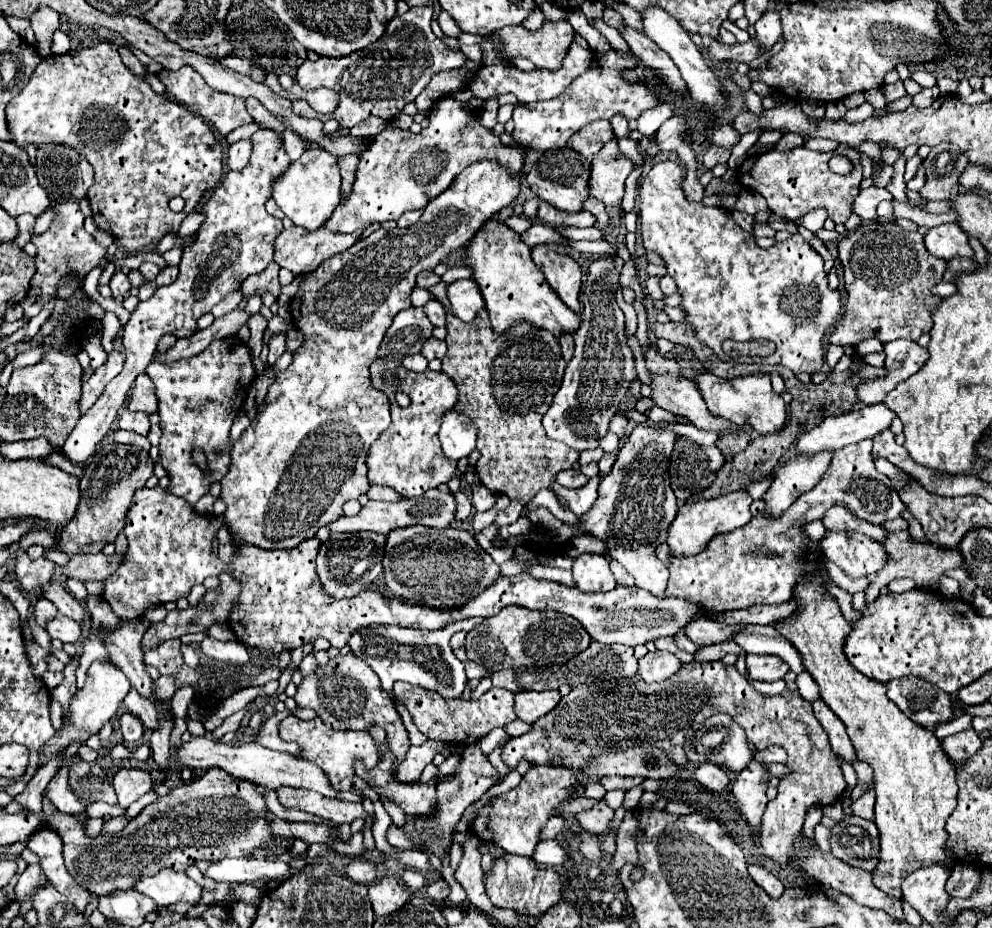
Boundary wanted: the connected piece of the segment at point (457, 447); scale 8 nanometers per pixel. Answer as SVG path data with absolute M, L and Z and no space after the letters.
M450 410L440 426L440 444L446 458L458 462L476 448L476 426L462 414Z

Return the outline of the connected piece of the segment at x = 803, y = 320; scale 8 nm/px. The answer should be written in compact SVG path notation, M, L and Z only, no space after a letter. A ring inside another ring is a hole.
M670 160L656 162L640 182L638 198L644 246L646 250L656 250L666 260L668 274L676 280L678 294L682 296L680 308L686 312L682 322L690 324L696 340L712 348L714 354L723 361L730 359L722 350L722 342L726 338L742 342L768 338L776 344L776 352L772 356L742 358L742 362L782 364L796 374L818 372L824 366L824 338L842 316L842 294L840 290L832 290L828 286L828 274L824 270L822 256L798 232L794 232L788 240L776 242L772 248L762 250L752 234L734 222L728 210L688 202L680 188L682 180L684 170L680 164Z

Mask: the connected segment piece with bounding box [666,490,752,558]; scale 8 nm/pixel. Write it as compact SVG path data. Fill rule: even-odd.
M746 490L740 492L732 492L726 496L718 496L712 500L700 500L696 504L686 504L678 510L674 522L668 528L668 538L666 544L670 548L670 556L682 558L682 556L692 556L692 554L700 554L708 542L718 536L718 534L728 534L740 526L744 526L746 522L752 520L750 514L750 504L752 498Z

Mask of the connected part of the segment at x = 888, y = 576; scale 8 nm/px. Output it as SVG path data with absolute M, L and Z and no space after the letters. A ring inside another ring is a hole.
M892 532L892 538L888 538L888 542L884 542L882 546L888 550L888 554L892 554L892 562L888 562L888 566L884 570L868 576L870 578L870 586L866 590L868 602L872 602L878 596L878 590L894 578L912 578L918 588L938 588L944 572L952 570L952 568L960 568L964 562L964 556L958 546L942 548L942 546L936 546L930 542L918 542L912 538L910 532Z

